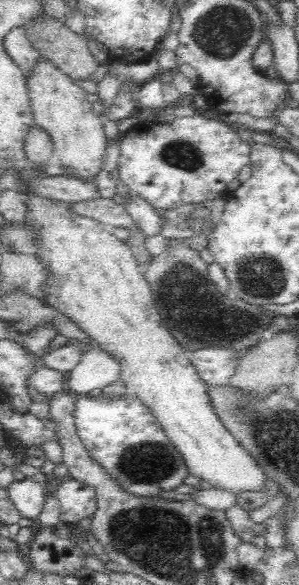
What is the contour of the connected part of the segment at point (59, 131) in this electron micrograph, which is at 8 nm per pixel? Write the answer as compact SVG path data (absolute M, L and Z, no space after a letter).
M41 55L32 73L25 79L33 126L38 126L50 136L54 148L53 155L58 158L64 169L70 171L70 177L95 182L98 171L103 167L104 150L109 142L104 134L104 121L101 115L92 111L91 103L86 100L87 93L74 83L74 79Z

